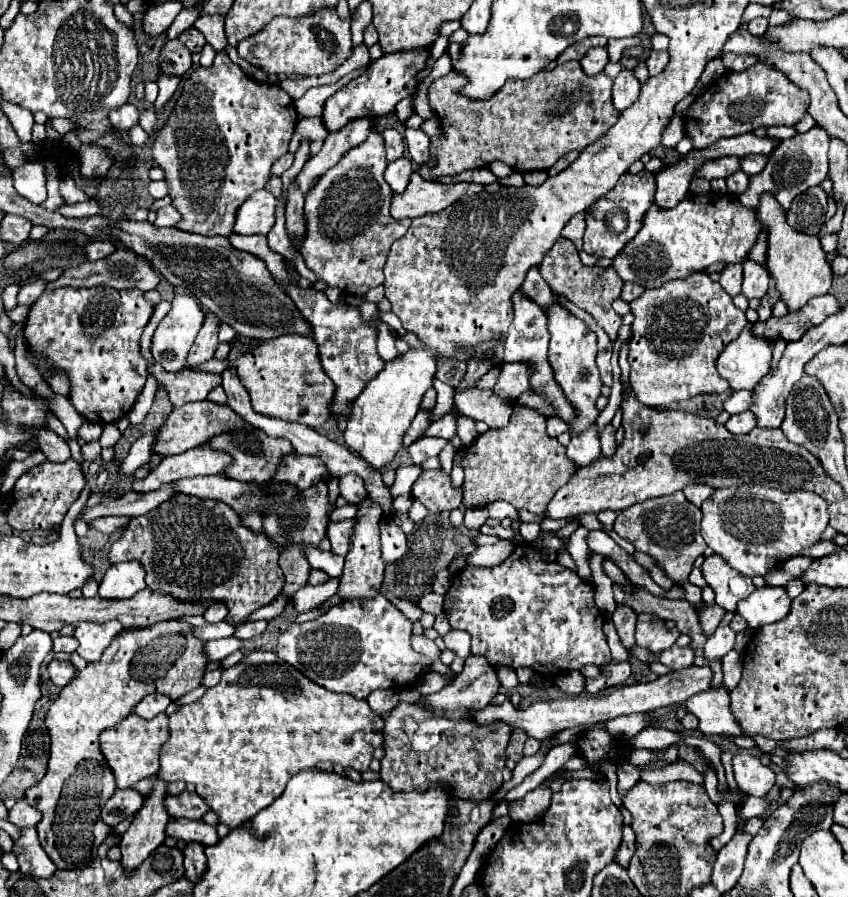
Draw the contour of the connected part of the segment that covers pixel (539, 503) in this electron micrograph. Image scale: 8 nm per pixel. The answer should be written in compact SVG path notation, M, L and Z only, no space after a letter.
M518 403L506 427L488 429L478 435L472 445L460 447L460 453L462 455L454 457L454 463L460 465L466 475L462 495L462 503L466 507L484 507L492 501L508 501L516 509L528 509L544 517L547 504L556 491L566 485L578 469L566 457L566 447L546 433L546 417Z

